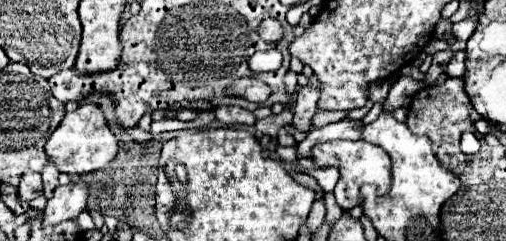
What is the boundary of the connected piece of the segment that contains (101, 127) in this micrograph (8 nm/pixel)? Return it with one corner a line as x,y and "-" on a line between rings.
84,104
76,112
66,112
64,122
60,122
60,126
48,138
44,150
46,150
46,156
56,164
58,172
86,174
108,166
118,152
118,142
116,142
116,136
110,132
102,110
94,104

